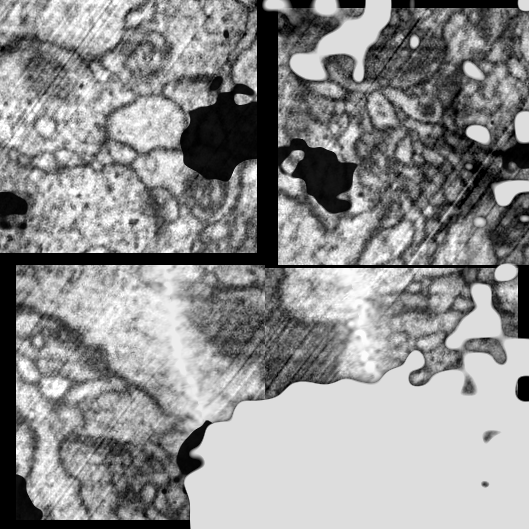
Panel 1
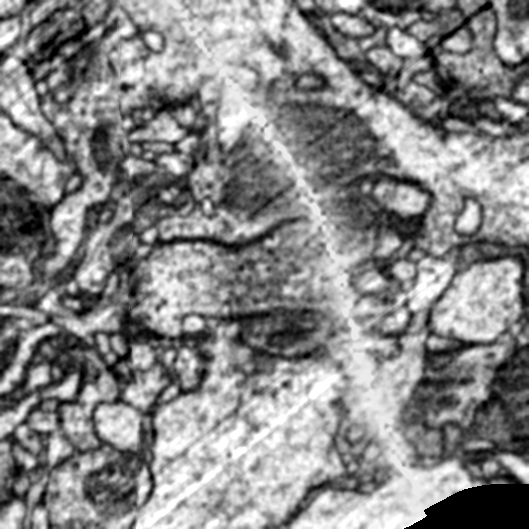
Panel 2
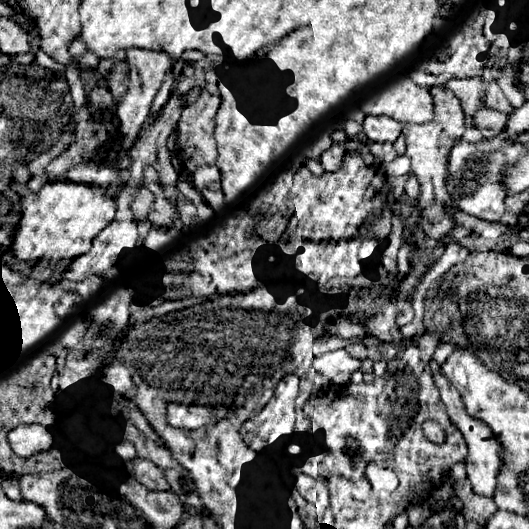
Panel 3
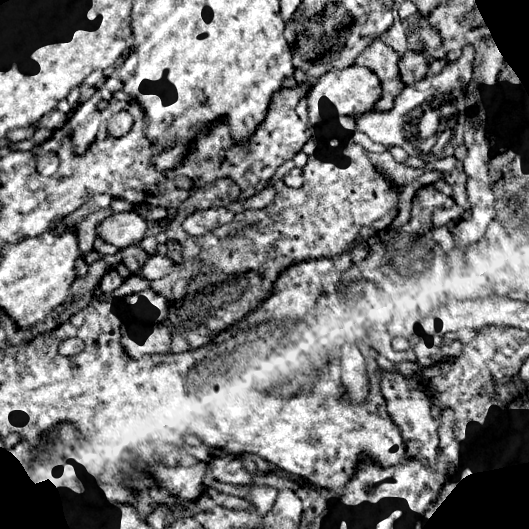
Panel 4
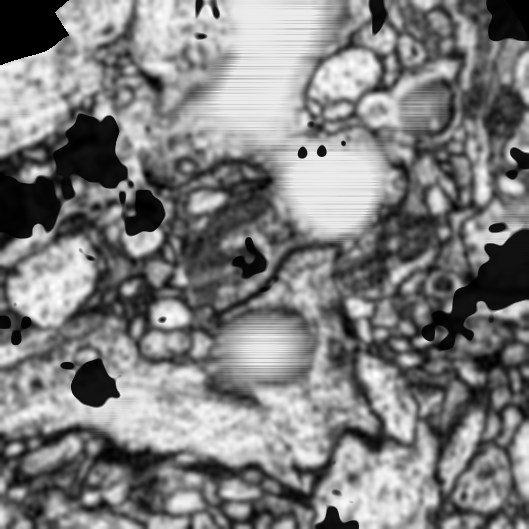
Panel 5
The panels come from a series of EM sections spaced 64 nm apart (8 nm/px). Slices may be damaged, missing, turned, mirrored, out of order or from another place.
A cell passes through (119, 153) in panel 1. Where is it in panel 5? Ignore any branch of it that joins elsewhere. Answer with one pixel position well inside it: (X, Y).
(334, 112)

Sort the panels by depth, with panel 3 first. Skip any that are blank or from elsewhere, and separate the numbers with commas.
3, 2, 4, 5, 1

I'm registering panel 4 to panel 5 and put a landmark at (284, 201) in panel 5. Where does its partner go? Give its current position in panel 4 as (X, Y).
(285, 219)

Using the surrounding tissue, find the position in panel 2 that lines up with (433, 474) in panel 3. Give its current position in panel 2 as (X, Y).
(71, 73)

